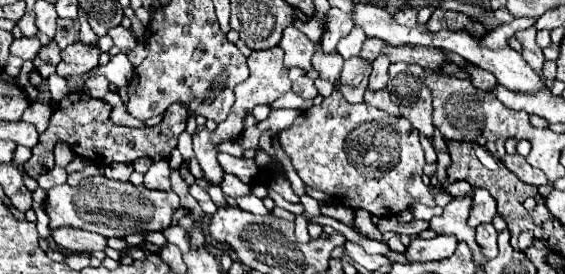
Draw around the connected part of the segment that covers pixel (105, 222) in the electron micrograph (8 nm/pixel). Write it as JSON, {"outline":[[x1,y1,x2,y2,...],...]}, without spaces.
{"outline":[[179,170,171,172,171,186,173,190,147,190,143,186,131,186,131,182,115,182,109,180,105,176,89,176,85,178,79,186,55,186,49,190,47,194,47,202,45,202,45,210,51,218,49,228,61,228,61,226,75,226,81,230,89,230,89,232,97,232,105,238,125,238,129,234,137,234,137,230,131,230,131,222,135,224,135,228,143,228,143,230,163,230,167,226,171,226,173,220,173,212,179,208,179,200,181,198,181,206,191,210,191,218,195,218,199,222,199,226,205,224,205,214,199,206,199,202,189,194,189,186,183,182]]}

